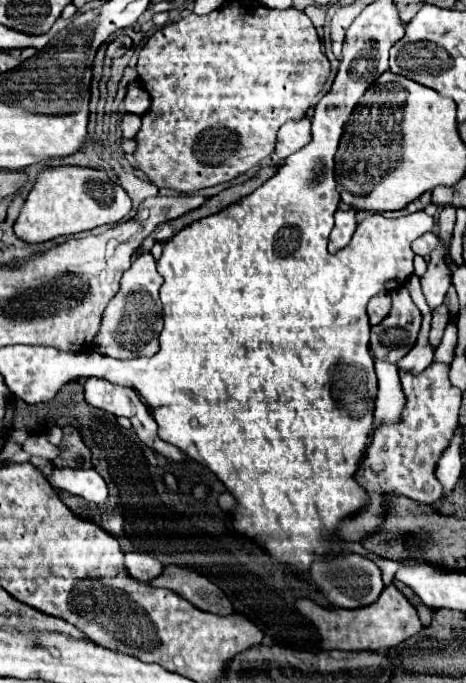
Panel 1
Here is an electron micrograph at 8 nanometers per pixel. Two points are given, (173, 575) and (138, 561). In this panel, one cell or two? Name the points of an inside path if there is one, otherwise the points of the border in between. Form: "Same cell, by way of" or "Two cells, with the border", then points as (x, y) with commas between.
Two cells, with the border (150, 583), (152, 580), (154, 580), (154, 578), (157, 578), (158, 576), (160, 576), (160, 574), (162, 574), (162, 572), (165, 570), (165, 567)

